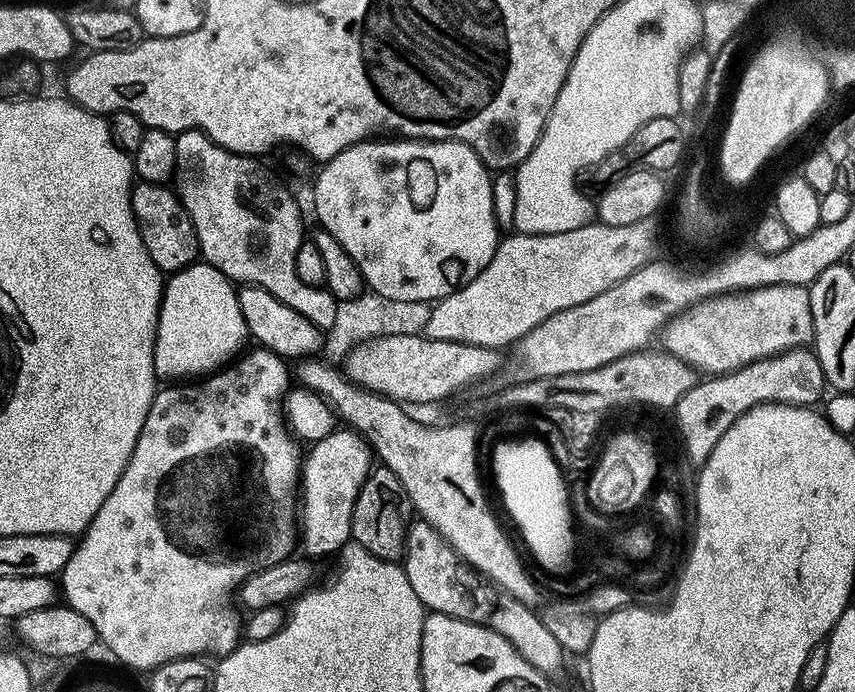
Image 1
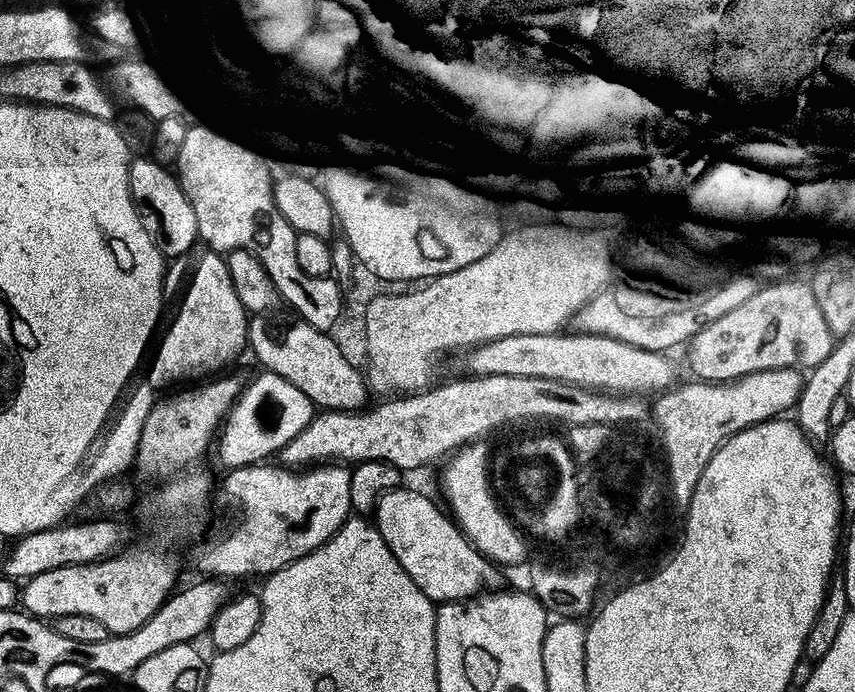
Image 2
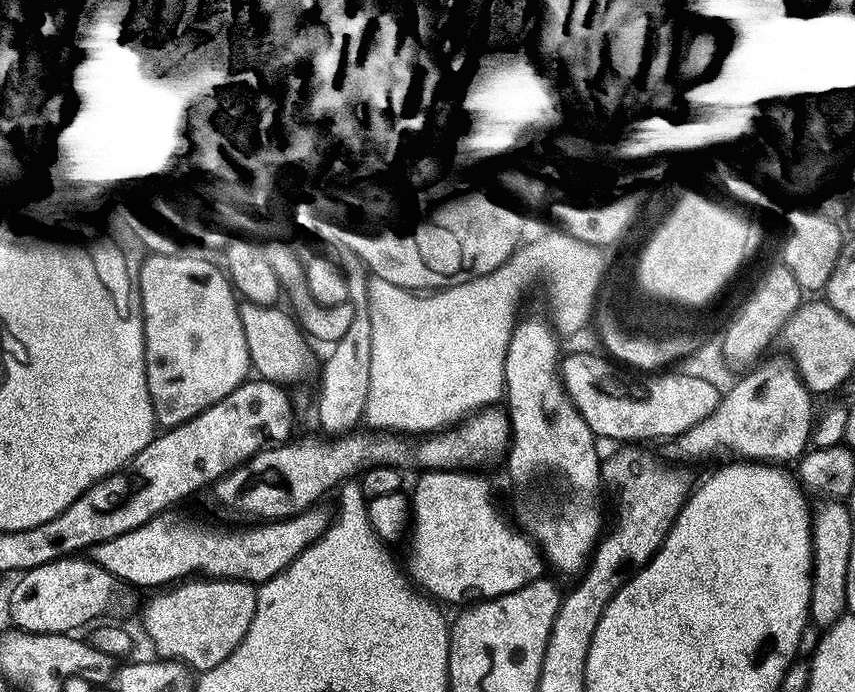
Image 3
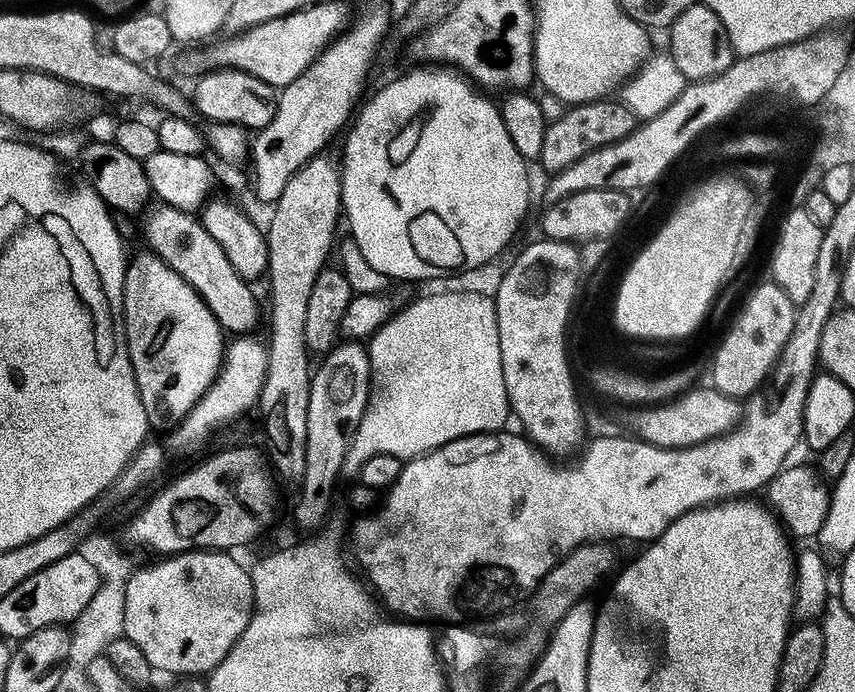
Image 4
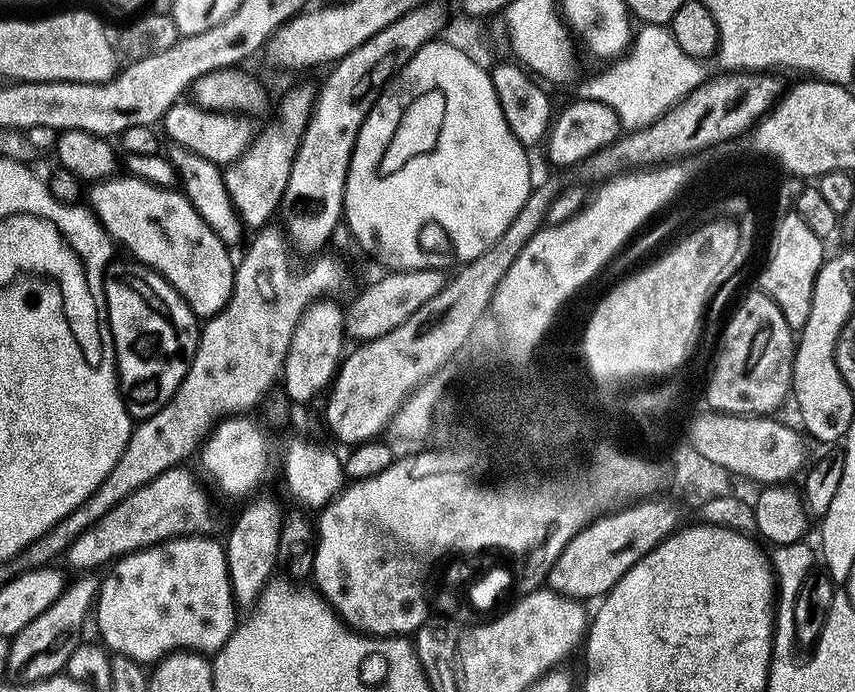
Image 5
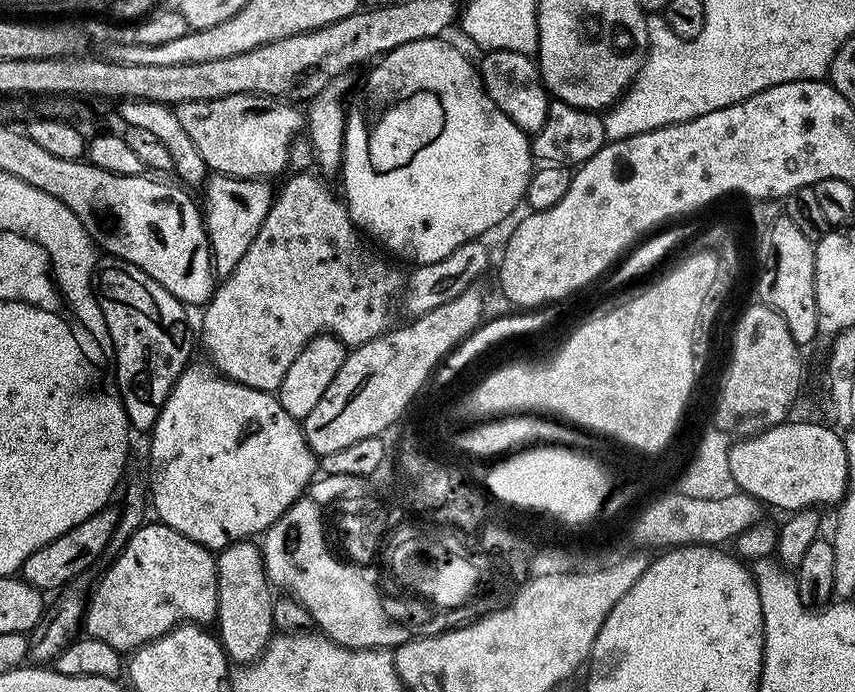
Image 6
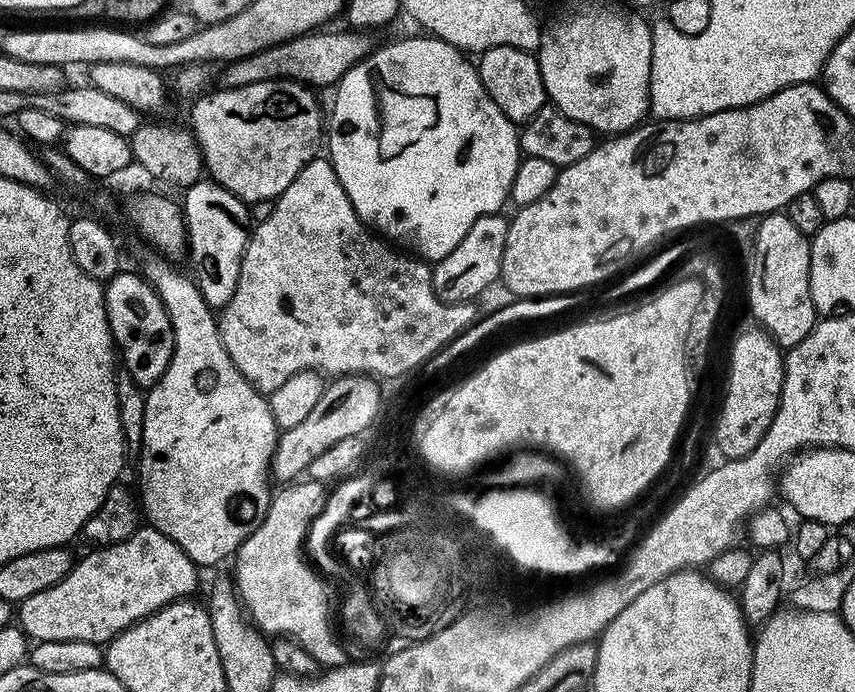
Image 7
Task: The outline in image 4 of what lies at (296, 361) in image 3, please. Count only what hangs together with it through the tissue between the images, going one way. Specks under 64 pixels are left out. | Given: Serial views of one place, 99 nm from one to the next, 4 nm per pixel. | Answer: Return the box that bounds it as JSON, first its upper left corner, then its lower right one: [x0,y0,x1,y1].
[143,202,260,333]

